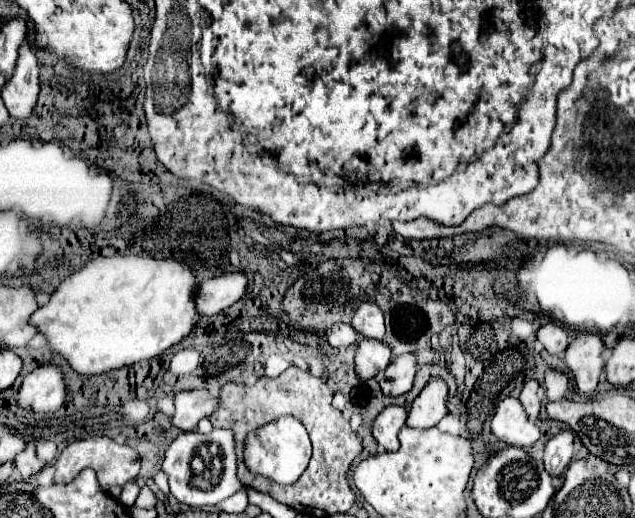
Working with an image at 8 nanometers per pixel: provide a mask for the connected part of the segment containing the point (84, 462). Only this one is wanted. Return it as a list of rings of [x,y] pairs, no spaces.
[[[94,435],[94,437],[88,437],[88,439],[80,439],[80,441],[74,441],[70,443],[62,455],[58,457],[56,461],[56,475],[54,475],[54,481],[64,485],[64,483],[70,483],[82,469],[90,467],[96,471],[96,477],[98,477],[98,483],[104,491],[110,491],[112,487],[124,487],[128,481],[136,479],[138,471],[140,471],[140,457],[138,453],[128,447],[128,445],[118,445],[116,441],[112,441],[110,437],[104,437],[104,435]]]

